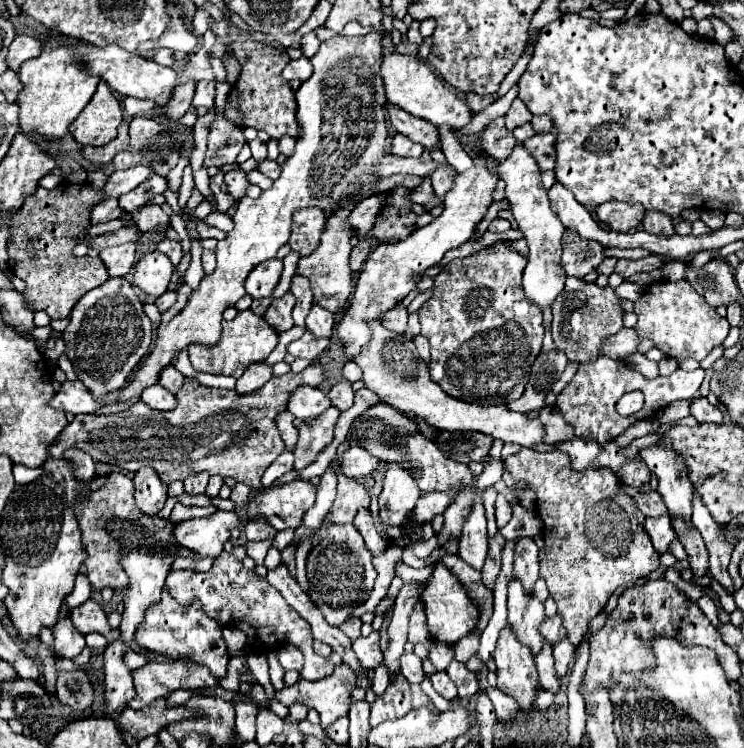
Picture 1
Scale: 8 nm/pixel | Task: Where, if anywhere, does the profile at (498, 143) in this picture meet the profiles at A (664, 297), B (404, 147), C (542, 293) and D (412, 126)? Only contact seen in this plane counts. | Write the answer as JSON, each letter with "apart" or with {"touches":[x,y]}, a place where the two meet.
{"A":"apart","B":"apart","C":{"touches":[494,155]},"D":"apart"}

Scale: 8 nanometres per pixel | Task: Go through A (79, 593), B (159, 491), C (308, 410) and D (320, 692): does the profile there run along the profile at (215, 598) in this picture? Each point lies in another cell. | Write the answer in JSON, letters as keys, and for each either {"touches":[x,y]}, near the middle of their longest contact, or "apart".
{"A":"apart","B":"apart","C":"apart","D":{"touches":[319,678]}}

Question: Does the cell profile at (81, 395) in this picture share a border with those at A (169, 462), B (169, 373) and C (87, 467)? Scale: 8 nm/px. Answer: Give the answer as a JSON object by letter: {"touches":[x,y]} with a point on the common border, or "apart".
{"A":{"touches":[85,413]},"B":"apart","C":"apart"}

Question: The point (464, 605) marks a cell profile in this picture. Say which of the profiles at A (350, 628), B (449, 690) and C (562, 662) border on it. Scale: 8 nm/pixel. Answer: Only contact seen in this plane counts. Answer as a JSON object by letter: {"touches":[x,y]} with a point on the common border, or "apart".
{"A":"apart","B":"apart","C":"apart"}

